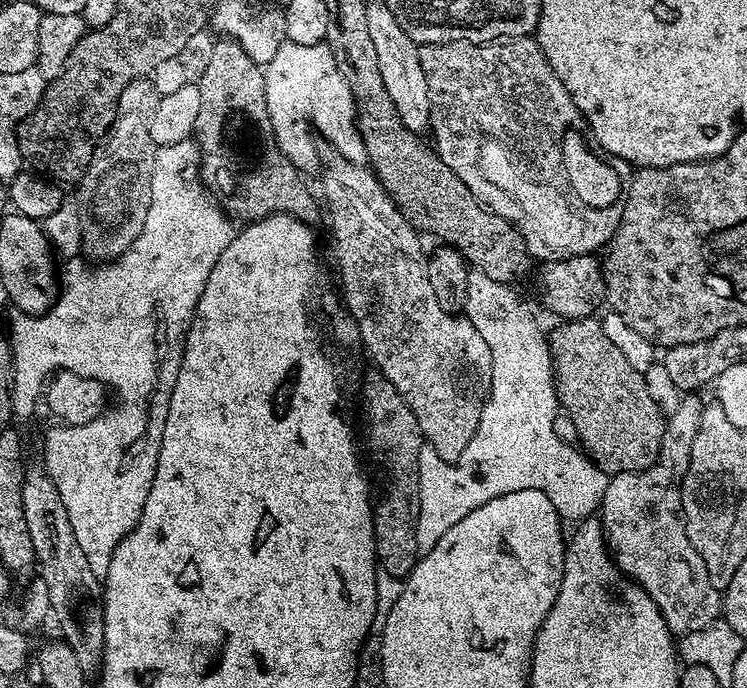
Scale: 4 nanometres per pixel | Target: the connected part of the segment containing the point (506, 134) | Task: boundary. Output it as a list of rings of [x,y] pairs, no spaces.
[[[518,36],[505,39],[503,42],[489,42],[487,44],[474,44],[470,40],[451,40],[445,44],[422,44],[419,45],[419,49],[422,70],[426,74],[426,86],[430,94],[430,106],[432,107],[430,136],[436,139],[434,147],[442,158],[442,162],[446,162],[446,166],[450,166],[450,170],[454,170],[454,174],[458,174],[458,178],[462,178],[462,182],[466,182],[470,194],[474,194],[474,198],[478,198],[478,202],[482,202],[487,208],[494,210],[494,214],[509,220],[520,231],[528,247],[528,255],[532,257],[533,261],[551,262],[565,260],[568,256],[586,256],[599,253],[616,232],[622,218],[624,203],[617,198],[614,206],[604,210],[604,216],[600,216],[600,220],[596,220],[596,224],[592,224],[592,220],[588,220],[588,212],[580,212],[580,204],[576,204],[576,200],[572,200],[572,184],[568,184],[568,180],[564,180],[565,165],[564,156],[560,156],[560,136],[564,136],[564,124],[586,124],[586,121],[581,116],[574,98],[570,98],[566,86],[558,78],[558,74],[554,74],[546,54],[542,54],[535,39],[528,36]]]

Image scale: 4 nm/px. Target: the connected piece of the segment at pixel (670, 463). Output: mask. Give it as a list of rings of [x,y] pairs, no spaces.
[[[688,394],[680,401],[673,413],[666,416],[664,433],[660,443],[660,453],[656,463],[646,470],[613,476],[609,479],[608,489],[602,505],[602,527],[608,545],[608,551],[616,567],[630,580],[635,580],[640,587],[654,598],[662,618],[668,629],[674,634],[685,634],[702,631],[711,627],[722,616],[722,592],[710,582],[710,574],[706,570],[706,562],[694,550],[684,525],[684,507],[680,487],[684,481],[686,470],[690,466],[690,446],[694,446],[694,434],[698,434],[700,419],[704,413],[704,404],[699,395]]]

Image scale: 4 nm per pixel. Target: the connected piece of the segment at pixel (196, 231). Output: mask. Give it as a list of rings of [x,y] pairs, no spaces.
[[[184,141],[159,145],[154,158],[154,170],[150,178],[151,205],[146,210],[146,222],[142,222],[142,230],[138,234],[138,238],[134,238],[132,245],[117,260],[97,263],[92,266],[96,268],[88,268],[85,272],[76,268],[73,272],[66,273],[65,276],[63,273],[62,291],[57,295],[48,311],[33,314],[16,310],[11,313],[13,316],[8,320],[9,334],[7,333],[7,335],[10,337],[12,350],[18,350],[21,354],[41,352],[43,356],[57,356],[60,360],[60,370],[71,370],[82,378],[96,380],[104,385],[105,389],[112,391],[113,388],[116,391],[117,404],[113,412],[112,409],[105,411],[104,415],[94,418],[82,426],[74,426],[73,424],[56,426],[60,428],[52,428],[44,436],[44,463],[42,463],[42,468],[53,480],[54,486],[57,487],[58,494],[62,498],[62,505],[65,506],[66,514],[69,515],[74,535],[78,538],[82,550],[86,552],[86,559],[90,562],[91,569],[99,578],[104,577],[110,570],[110,562],[114,558],[114,550],[118,546],[118,542],[122,542],[122,538],[126,538],[132,533],[138,518],[142,514],[142,506],[146,506],[146,494],[150,494],[150,486],[154,482],[154,474],[158,466],[158,454],[162,446],[162,430],[166,430],[166,414],[170,410],[170,394],[174,390],[174,382],[178,382],[178,370],[184,361],[184,343],[188,337],[188,328],[192,325],[198,300],[202,298],[206,278],[210,278],[210,270],[214,270],[214,262],[218,258],[222,258],[222,250],[226,250],[226,246],[230,246],[228,233],[234,224],[232,221],[224,223],[224,217],[220,216],[220,212],[216,210],[216,207],[213,207],[213,204],[208,203],[208,197],[197,187],[196,180],[193,179],[195,171],[193,164],[195,164],[195,153],[192,146]]]

